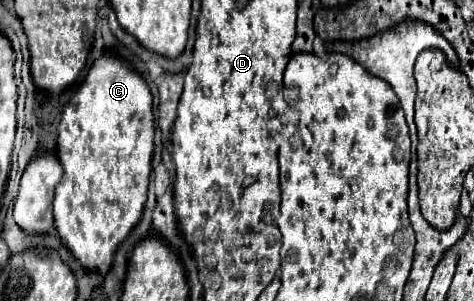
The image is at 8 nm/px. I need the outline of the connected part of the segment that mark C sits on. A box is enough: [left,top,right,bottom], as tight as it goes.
[55,55,153,273]

